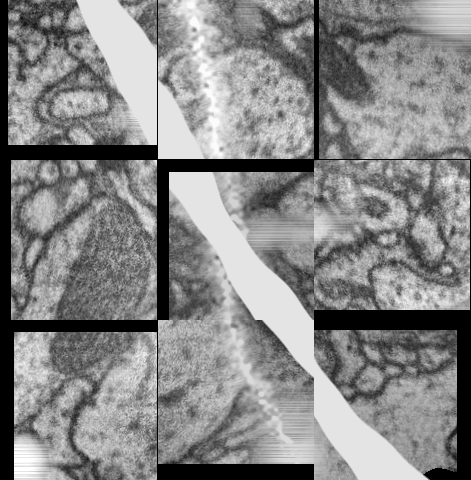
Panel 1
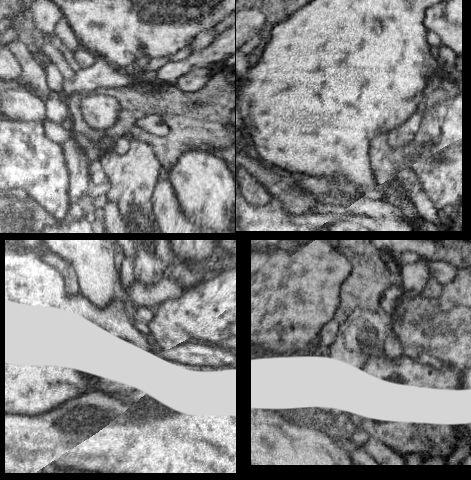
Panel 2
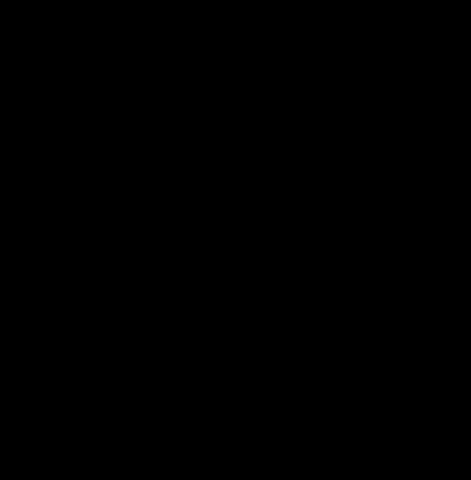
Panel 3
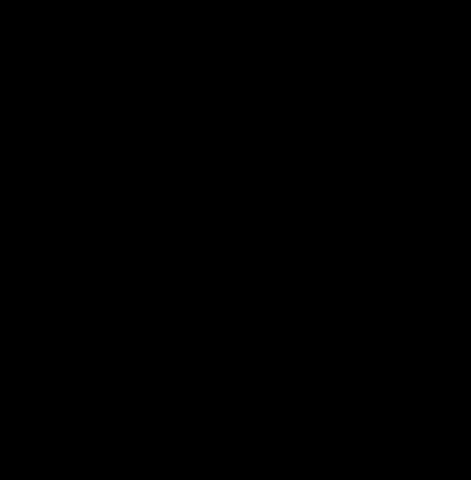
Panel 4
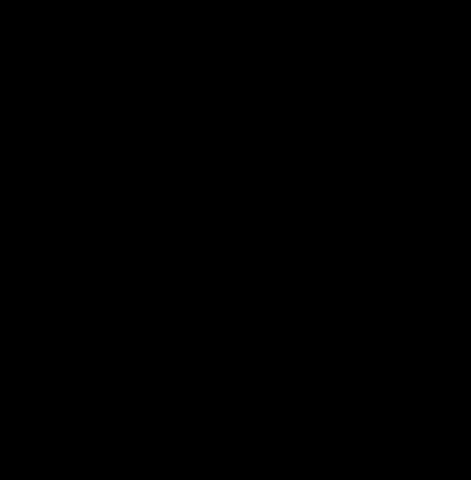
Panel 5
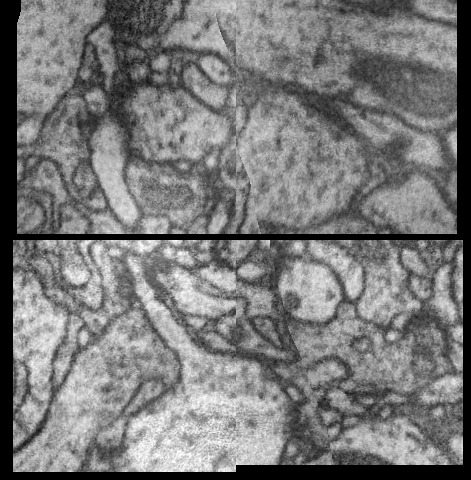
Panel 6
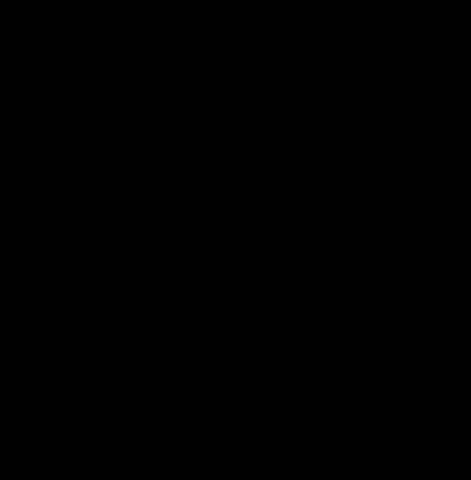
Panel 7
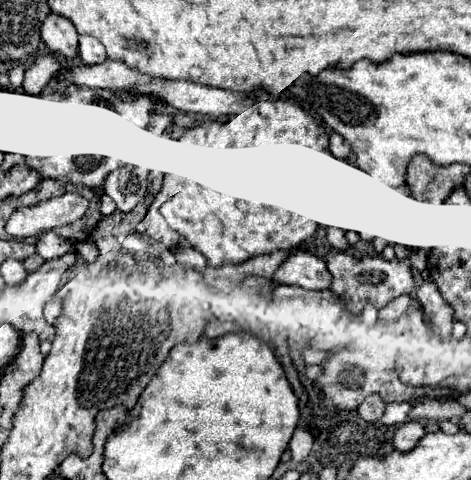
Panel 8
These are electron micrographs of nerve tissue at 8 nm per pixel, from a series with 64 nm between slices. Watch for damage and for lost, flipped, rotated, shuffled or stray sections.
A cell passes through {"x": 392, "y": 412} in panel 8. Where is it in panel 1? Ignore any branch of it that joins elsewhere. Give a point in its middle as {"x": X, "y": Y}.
{"x": 373, "y": 352}

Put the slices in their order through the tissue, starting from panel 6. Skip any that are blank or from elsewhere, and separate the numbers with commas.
6, 2, 8, 1

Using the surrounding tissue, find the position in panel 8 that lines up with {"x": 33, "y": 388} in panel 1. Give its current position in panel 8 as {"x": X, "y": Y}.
{"x": 61, "y": 432}

